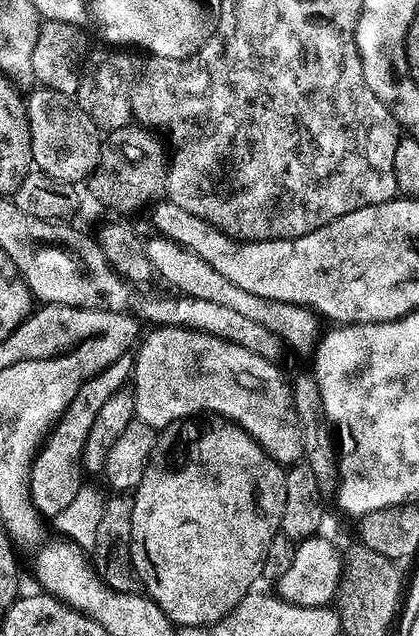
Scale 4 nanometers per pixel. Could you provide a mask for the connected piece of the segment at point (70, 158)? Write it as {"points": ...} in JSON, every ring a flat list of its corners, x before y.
{"points":[[36,88,26,98,28,108,28,139,32,149,32,161,35,169,42,174,49,174,63,182,80,184,87,179,100,158,102,134,82,112,75,97,57,90]]}

